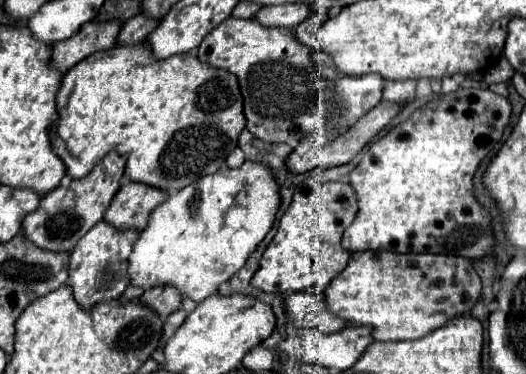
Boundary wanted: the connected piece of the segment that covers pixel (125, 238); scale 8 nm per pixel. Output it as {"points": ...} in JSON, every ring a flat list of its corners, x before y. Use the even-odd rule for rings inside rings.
{"points":[[99,221,71,251,69,255,69,277,67,277,67,287,73,289,73,297,79,303,81,309,89,311,93,309,99,301,113,301,117,299,125,287,129,285,127,275,125,275,125,265,127,257,131,253,133,241,137,239,137,231,117,231,109,223]]}

